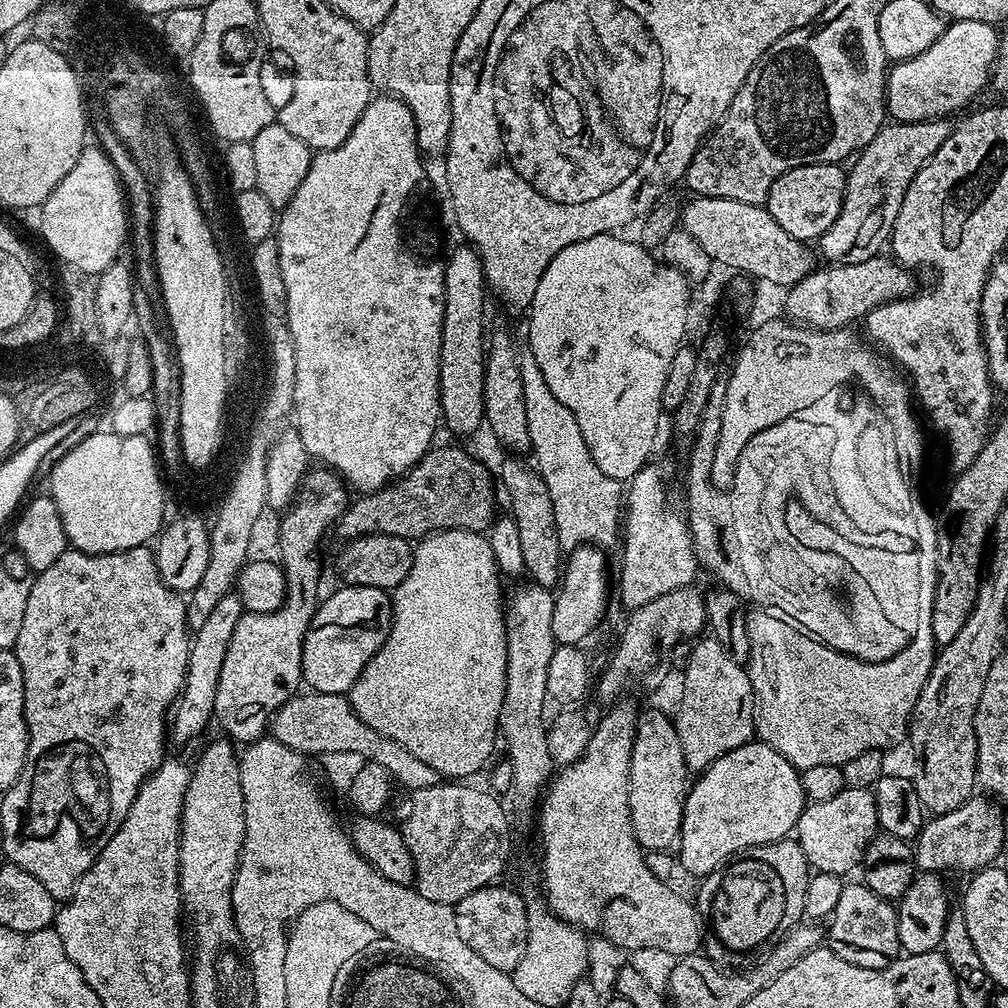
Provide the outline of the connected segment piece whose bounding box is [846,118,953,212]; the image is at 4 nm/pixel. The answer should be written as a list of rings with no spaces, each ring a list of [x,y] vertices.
[[[947,119],[923,120],[913,124],[892,122],[883,126],[878,134],[861,149],[855,157],[855,164],[847,173],[854,186],[870,186],[876,192],[876,198],[880,198],[880,204],[884,204],[884,212],[888,210],[900,210],[905,200],[906,190],[910,182],[916,176],[926,161],[936,153],[938,146],[946,142],[946,138],[952,132],[953,125]]]

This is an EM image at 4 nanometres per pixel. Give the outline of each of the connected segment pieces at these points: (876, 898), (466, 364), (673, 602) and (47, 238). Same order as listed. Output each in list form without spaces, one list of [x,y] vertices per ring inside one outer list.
[[[845,883],[838,906],[834,906],[826,924],[826,944],[838,958],[863,968],[885,968],[900,959],[902,949],[898,938],[896,908],[885,897],[868,888],[867,883]]]
[[[470,246],[456,248],[452,252],[452,257],[447,257],[444,266],[444,302],[445,312],[442,322],[442,346],[440,347],[440,411],[442,413],[443,423],[448,423],[448,428],[456,436],[472,436],[479,430],[480,424],[485,423],[484,419],[484,361],[486,359],[486,332],[484,336],[484,292],[486,285],[484,282],[484,268],[480,265],[480,257]]]
[[[689,586],[670,590],[670,594],[662,594],[662,598],[654,598],[654,602],[646,602],[646,606],[630,612],[627,624],[618,632],[620,642],[616,646],[616,653],[598,682],[598,696],[606,704],[621,697],[630,682],[643,676],[646,661],[650,658],[650,643],[661,644],[665,650],[671,650],[681,641],[695,641],[703,633],[700,631],[705,631],[708,611],[704,605],[704,596],[696,593],[694,589],[695,587]]]
[[[86,146],[80,151],[78,162],[70,166],[70,174],[66,174],[66,178],[62,178],[44,199],[42,211],[38,229],[43,243],[48,244],[60,262],[93,274],[104,272],[117,263],[119,256],[116,255],[126,244],[130,216],[126,211],[126,193],[120,176],[103,148]]]

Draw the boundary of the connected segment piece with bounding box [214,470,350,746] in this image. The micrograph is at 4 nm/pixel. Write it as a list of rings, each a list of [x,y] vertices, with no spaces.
[[[335,470],[312,471],[305,471],[302,481],[303,490],[297,491],[290,507],[281,515],[285,516],[280,520],[280,556],[278,555],[278,560],[284,570],[284,579],[288,581],[285,602],[276,612],[241,616],[238,626],[234,630],[234,638],[230,638],[230,646],[226,650],[226,662],[222,662],[222,678],[218,682],[214,720],[217,725],[220,723],[229,732],[227,735],[233,741],[241,740],[241,745],[244,746],[265,735],[266,725],[279,708],[293,697],[299,689],[296,687],[301,687],[300,663],[302,662],[304,635],[312,620],[312,615],[316,613],[318,607],[316,587],[320,584],[320,564],[312,555],[319,550],[320,539],[330,532],[350,503],[349,489],[339,472]]]

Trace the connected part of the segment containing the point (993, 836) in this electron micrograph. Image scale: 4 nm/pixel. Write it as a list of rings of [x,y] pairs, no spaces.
[[[973,794],[969,800],[962,802],[958,810],[950,810],[945,816],[935,817],[934,823],[925,823],[923,830],[917,834],[914,841],[914,864],[920,872],[968,872],[975,874],[981,868],[986,868],[997,863],[996,855],[1004,848],[1004,812],[995,799],[984,794]]]

